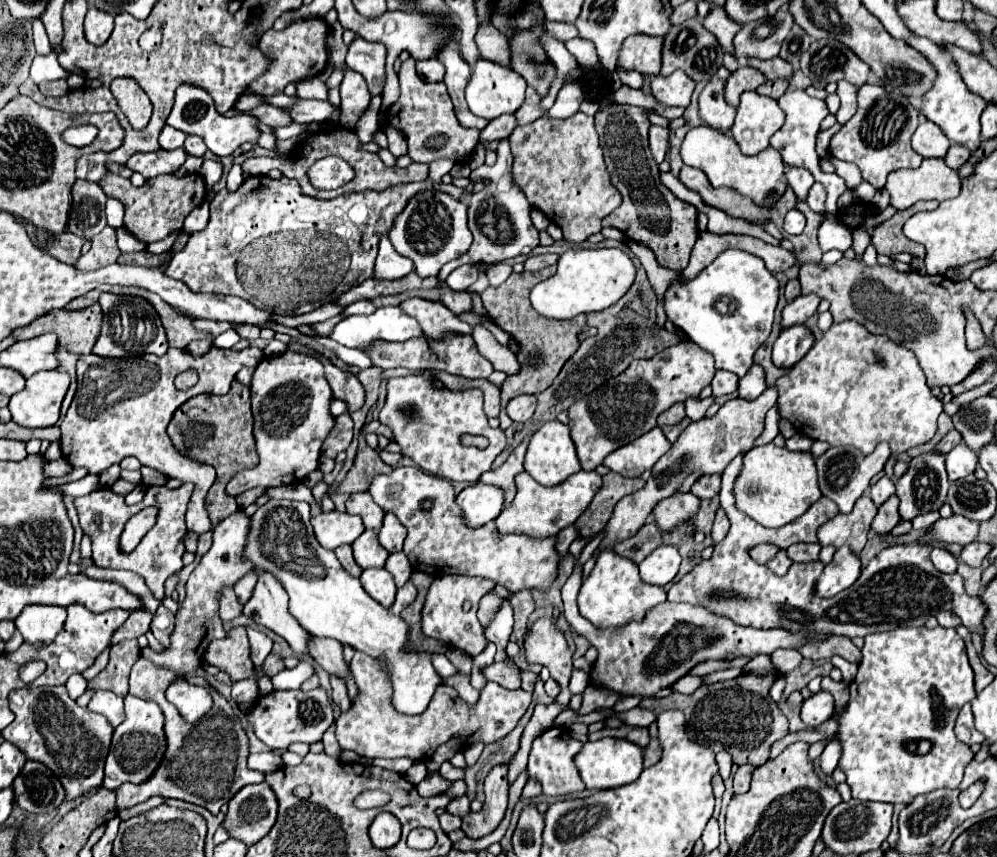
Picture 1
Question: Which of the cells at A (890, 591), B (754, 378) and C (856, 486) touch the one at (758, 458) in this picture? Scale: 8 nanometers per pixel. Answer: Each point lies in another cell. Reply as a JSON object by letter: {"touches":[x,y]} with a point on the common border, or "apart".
{"A":{"touches":[754,519]},"B":"apart","C":{"touches":[817,478]}}

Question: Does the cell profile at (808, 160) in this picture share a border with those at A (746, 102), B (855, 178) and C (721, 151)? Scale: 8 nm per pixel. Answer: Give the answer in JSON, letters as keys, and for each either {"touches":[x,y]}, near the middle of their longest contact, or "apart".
{"A":{"touches":[783,122]},"B":{"touches":[842,179]},"C":{"touches":[779,155]}}

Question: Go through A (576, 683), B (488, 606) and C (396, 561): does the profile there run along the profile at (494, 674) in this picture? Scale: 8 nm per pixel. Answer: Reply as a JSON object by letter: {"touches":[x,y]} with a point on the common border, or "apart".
{"A":"apart","B":"apart","C":"apart"}

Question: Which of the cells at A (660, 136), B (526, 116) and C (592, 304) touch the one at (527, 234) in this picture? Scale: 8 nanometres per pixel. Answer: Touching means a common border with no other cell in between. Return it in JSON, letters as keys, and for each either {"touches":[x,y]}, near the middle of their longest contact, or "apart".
{"A":"apart","B":"apart","C":"apart"}

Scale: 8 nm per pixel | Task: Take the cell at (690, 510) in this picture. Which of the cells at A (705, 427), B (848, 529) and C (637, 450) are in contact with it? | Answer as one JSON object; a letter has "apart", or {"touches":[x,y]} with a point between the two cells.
{"A":{"touches":[661,500]},"B":"apart","C":"apart"}

